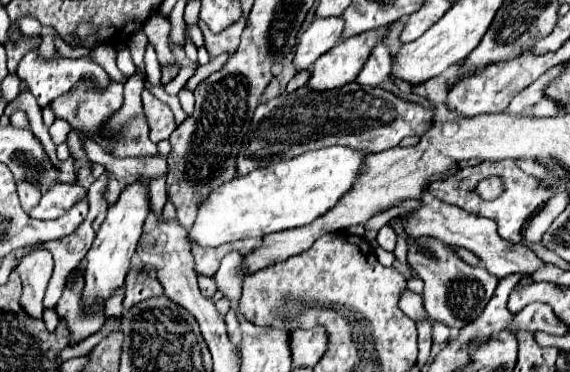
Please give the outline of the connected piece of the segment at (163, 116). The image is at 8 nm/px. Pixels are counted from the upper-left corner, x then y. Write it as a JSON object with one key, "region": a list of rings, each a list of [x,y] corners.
{"region":[[[143,90],[141,98],[143,98],[143,112],[145,112],[145,118],[149,124],[151,142],[157,144],[161,140],[169,140],[169,136],[177,128],[171,108],[167,104],[163,104],[161,100],[157,100],[149,90]]]}

